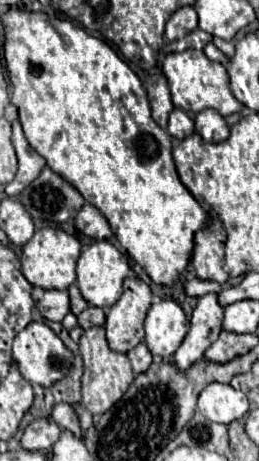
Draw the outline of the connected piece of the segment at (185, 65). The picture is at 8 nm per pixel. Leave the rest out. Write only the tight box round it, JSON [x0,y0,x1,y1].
[163,49,241,115]

